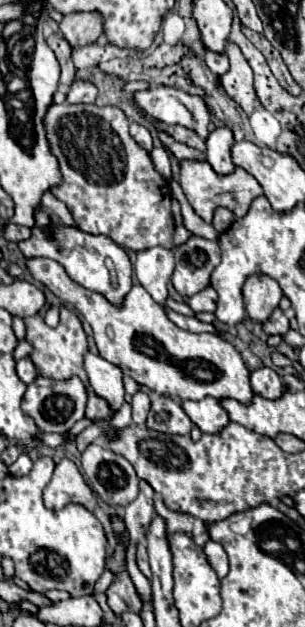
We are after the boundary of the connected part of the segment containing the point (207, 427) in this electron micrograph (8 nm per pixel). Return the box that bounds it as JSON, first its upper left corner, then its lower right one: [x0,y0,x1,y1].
[183,398,229,434]

